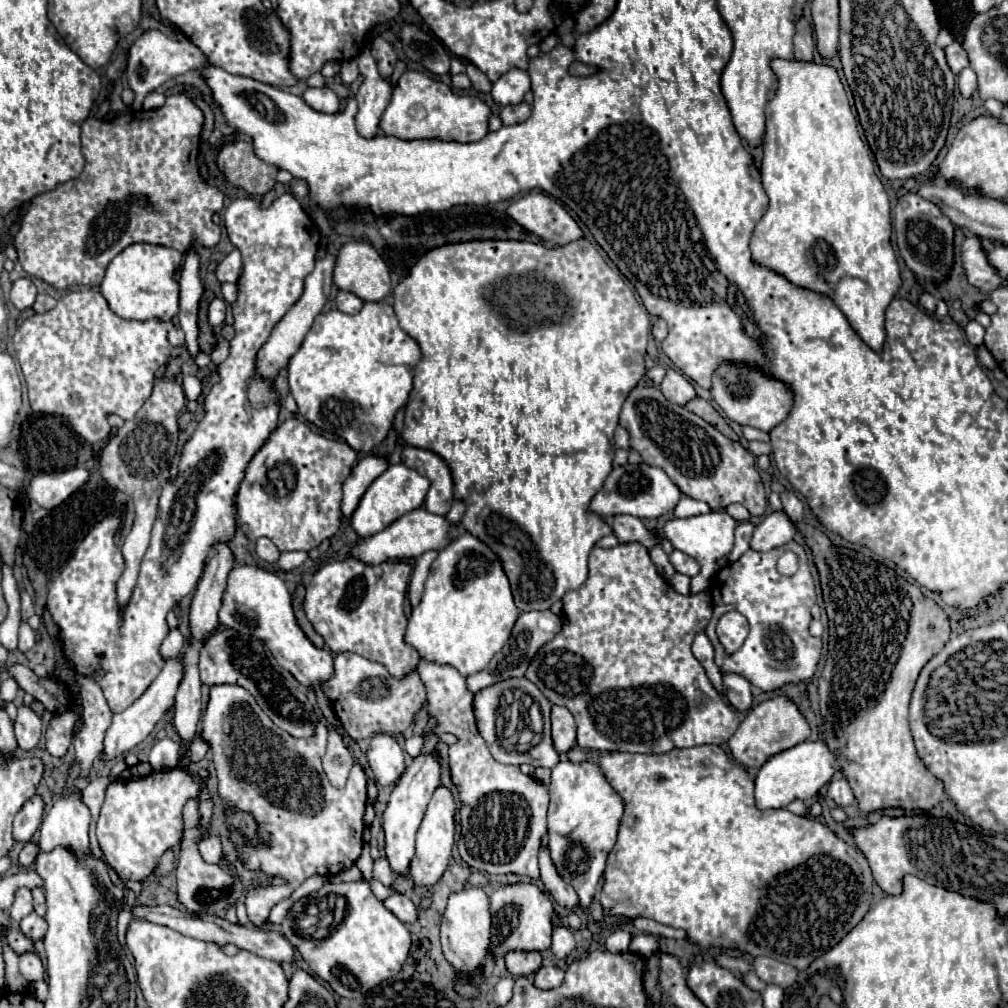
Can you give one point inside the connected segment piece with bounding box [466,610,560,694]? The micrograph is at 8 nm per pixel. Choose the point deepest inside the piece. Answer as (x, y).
(532, 630)

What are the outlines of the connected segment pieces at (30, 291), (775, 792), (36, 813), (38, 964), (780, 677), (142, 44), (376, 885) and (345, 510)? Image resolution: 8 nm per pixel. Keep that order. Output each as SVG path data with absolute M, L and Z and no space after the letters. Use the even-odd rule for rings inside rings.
M18 278L12 284L12 292L10 292L10 300L18 310L30 308L36 300L36 286L32 284L30 278Z
M806 740L802 744L796 744L794 748L772 756L760 768L760 774L756 776L756 794L754 794L756 806L760 810L768 810L768 808L784 808L796 798L810 800L820 792L824 784L832 780L834 772L836 772L836 752L832 752L832 748L824 744L824 740L816 742Z
M32 796L32 800L24 802L24 808L16 814L14 820L14 840L30 842L34 832L40 828L40 820L44 816L44 800L42 796Z
M26 952L24 956L20 956L20 974L28 982L36 982L36 980L44 978L44 966L42 966L42 960L38 958L38 954Z
M788 542L770 552L748 550L744 556L740 556L740 560L724 566L716 574L710 588L714 616L706 626L706 636L714 646L714 660L720 672L738 672L752 686L758 686L766 692L776 690L788 682L808 682L814 676L816 664L820 660L822 642L820 638L812 638L808 634L808 624L812 620L810 608L816 604L816 590L806 560L808 558L804 548L798 542ZM786 550L792 550L800 562L794 578L784 578L776 570L776 562ZM730 610L744 614L750 624L750 634L746 642L732 656L724 652L714 632L718 618Z
M148 30L144 32L136 42L134 46L130 48L130 54L128 54L128 66L126 66L126 76L128 76L128 84L130 88L134 90L136 98L134 98L134 108L140 110L142 108L142 100L148 92L154 92L158 86L162 86L166 80L174 78L174 76L180 76L188 70L200 70L204 66L210 66L208 64L208 58L204 56L204 52L200 52L200 48L196 48L190 40L184 40L184 42L178 42L178 40L172 40L168 36L164 36L162 32L158 30Z
M372 880L370 882L370 886L372 886L372 892L374 892L374 896L378 898L378 900L386 900L388 896L394 896L394 894L398 894L396 890L392 890L392 888L386 888L386 886L382 886L378 880Z
M366 456L364 460L360 460L354 468L352 474L346 478L344 488L342 488L342 516L346 520L352 518L352 512L358 508L364 492L368 490L368 486L372 484L372 480L376 476L380 476L384 470L388 468L388 462L378 458L378 456Z

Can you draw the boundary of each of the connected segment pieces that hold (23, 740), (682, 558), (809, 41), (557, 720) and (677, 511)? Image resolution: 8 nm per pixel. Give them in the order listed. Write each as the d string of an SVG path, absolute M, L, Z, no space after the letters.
M20 706L18 708L18 718L16 718L16 724L14 724L14 732L16 732L18 746L22 750L30 752L40 742L42 722L40 722L40 718L28 706Z
M674 550L674 552L670 554L670 562L672 562L674 570L676 570L676 572L680 572L680 574L686 574L686 576L696 576L696 574L700 572L698 562L696 562L694 558L686 556L686 554L684 554L684 552L680 552L680 550Z
M800 16L796 22L796 34L794 34L794 56L798 60L810 60L814 52L814 36L808 20Z
M552 706L552 738L558 754L568 752L576 744L576 722L568 708Z
M682 496L680 502L674 508L674 516L676 518L688 518L688 516L698 516L698 514L706 514L710 510L710 506L706 502Z

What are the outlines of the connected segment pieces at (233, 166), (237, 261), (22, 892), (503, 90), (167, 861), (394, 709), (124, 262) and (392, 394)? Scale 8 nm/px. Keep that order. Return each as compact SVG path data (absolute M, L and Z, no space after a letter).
M236 140L236 142L226 144L218 152L216 164L220 172L224 174L226 184L242 188L254 198L266 194L276 184L278 168L262 162L254 154L250 142Z
M234 248L216 268L216 276L220 282L238 282L242 272L242 256L240 252Z
M20 888L16 892L16 900L10 908L10 918L12 918L12 922L20 922L30 912L32 912L32 894L28 888Z
M512 68L492 86L492 98L506 106L506 104L520 104L524 94L530 90L530 74L520 68Z
M168 850L156 864L156 874L168 874L174 868L174 852Z
M350 652L336 654L334 676L324 684L324 692L342 726L354 740L372 738L380 732L400 736L412 726L416 714L426 704L426 688L418 670L408 672L408 676L394 678L382 664Z
M130 244L108 264L100 292L108 306L124 320L172 320L178 314L178 282L172 280L172 272L180 266L182 254L174 248L156 244Z
M364 302L362 310L354 316L340 310L316 316L302 346L288 364L288 384L300 416L328 434L344 438L356 452L370 454L386 440L396 412L406 404L414 380L412 370L420 360L420 346L398 326L392 306L386 302Z

